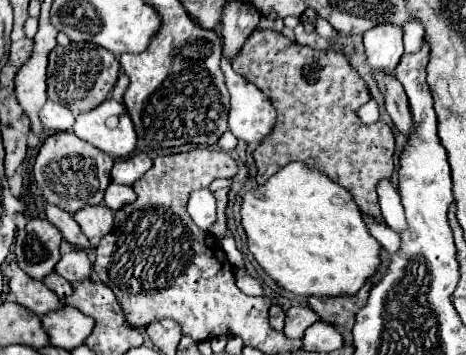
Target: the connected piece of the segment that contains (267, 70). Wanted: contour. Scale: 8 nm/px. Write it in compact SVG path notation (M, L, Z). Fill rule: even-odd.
M256 30L256 34L252 34L252 38L248 38L248 42L244 44L240 58L232 62L232 68L238 74L242 74L248 82L252 82L258 90L262 90L270 98L278 114L272 134L268 134L252 154L258 168L256 182L266 184L268 178L276 174L280 168L284 168L288 162L302 162L308 168L322 172L330 180L344 186L360 206L362 214L378 222L384 222L378 204L376 186L380 180L392 178L396 138L390 126L386 126L384 122L362 124L362 120L358 118L358 108L364 106L366 100L370 100L370 92L362 82L362 78L358 76L356 68L350 66L350 62L340 52L332 52L332 50L324 52L324 50L314 50L310 46L300 46L274 30Z

